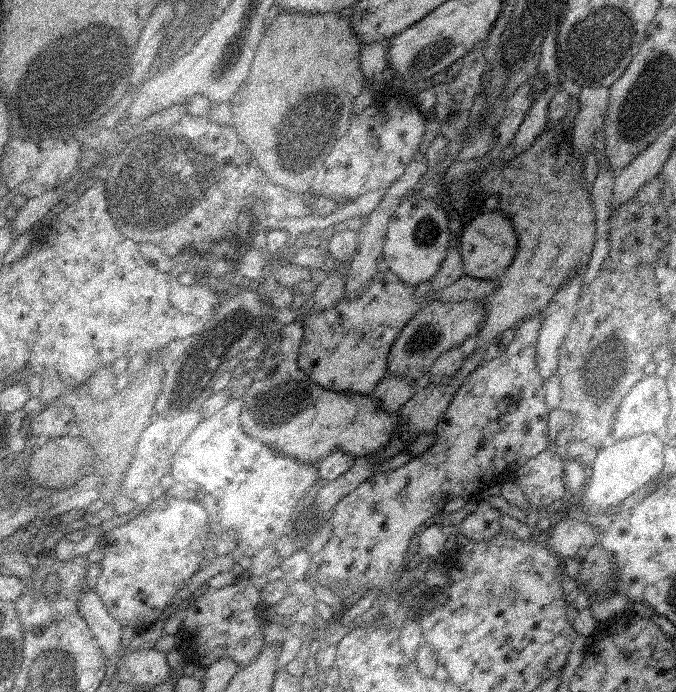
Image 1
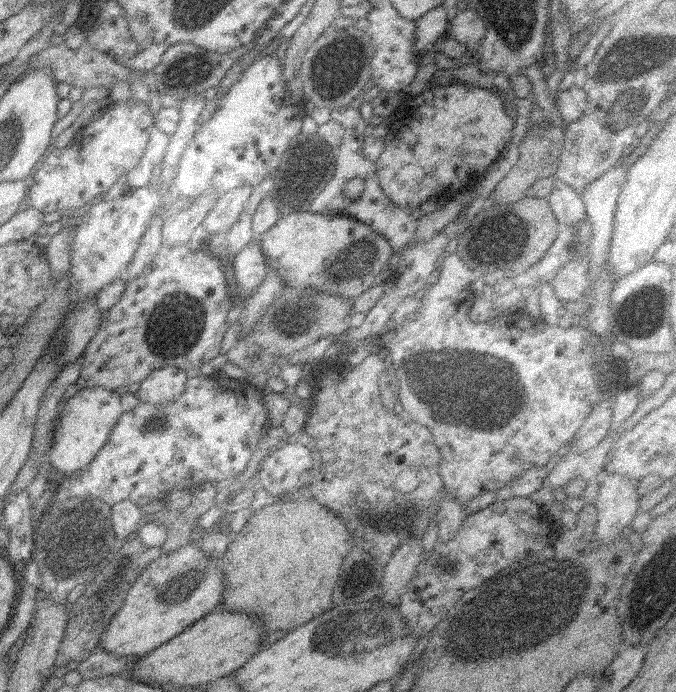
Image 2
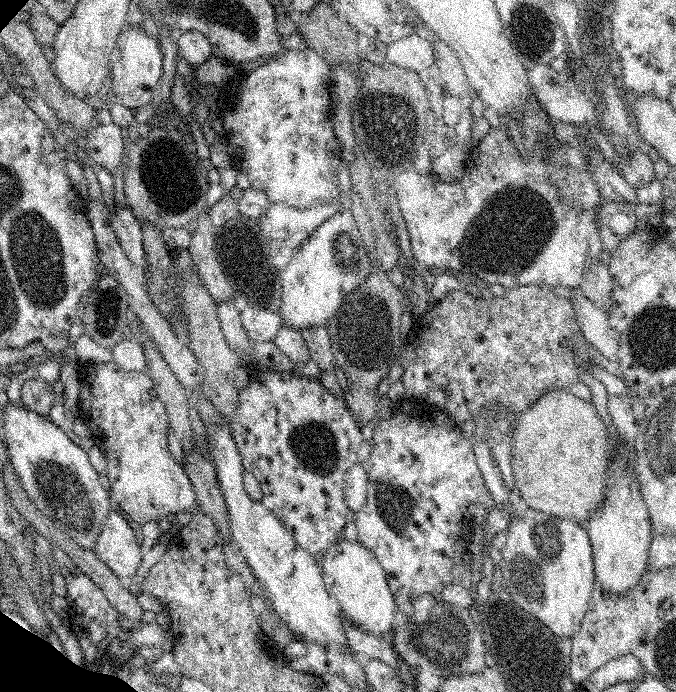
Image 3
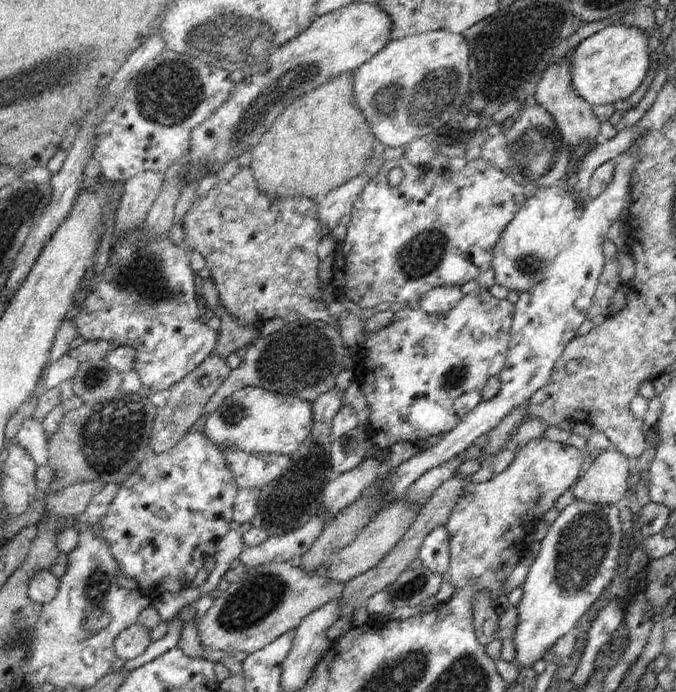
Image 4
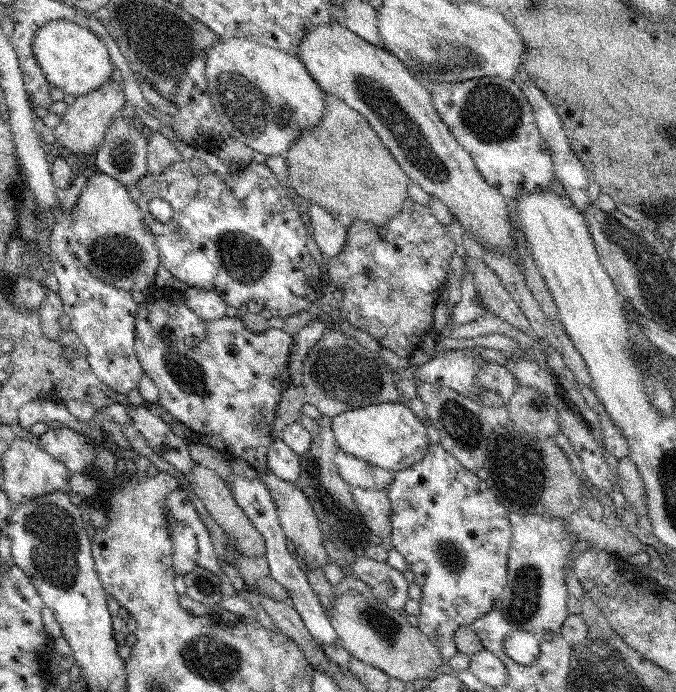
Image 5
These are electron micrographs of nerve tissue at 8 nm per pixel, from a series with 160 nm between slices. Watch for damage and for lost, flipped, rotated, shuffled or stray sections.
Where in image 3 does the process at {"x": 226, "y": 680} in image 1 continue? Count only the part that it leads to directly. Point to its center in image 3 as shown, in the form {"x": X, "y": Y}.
{"x": 134, "y": 62}

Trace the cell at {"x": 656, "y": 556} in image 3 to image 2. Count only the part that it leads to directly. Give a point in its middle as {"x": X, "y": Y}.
{"x": 223, "y": 691}

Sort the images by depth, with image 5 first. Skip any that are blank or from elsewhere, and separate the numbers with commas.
5, 4, 3, 2, 1

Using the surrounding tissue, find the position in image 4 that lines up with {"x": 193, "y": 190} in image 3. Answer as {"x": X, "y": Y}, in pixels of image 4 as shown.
{"x": 258, "y": 572}

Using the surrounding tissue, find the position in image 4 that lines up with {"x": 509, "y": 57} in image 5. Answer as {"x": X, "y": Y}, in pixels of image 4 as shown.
{"x": 160, "y": 33}

